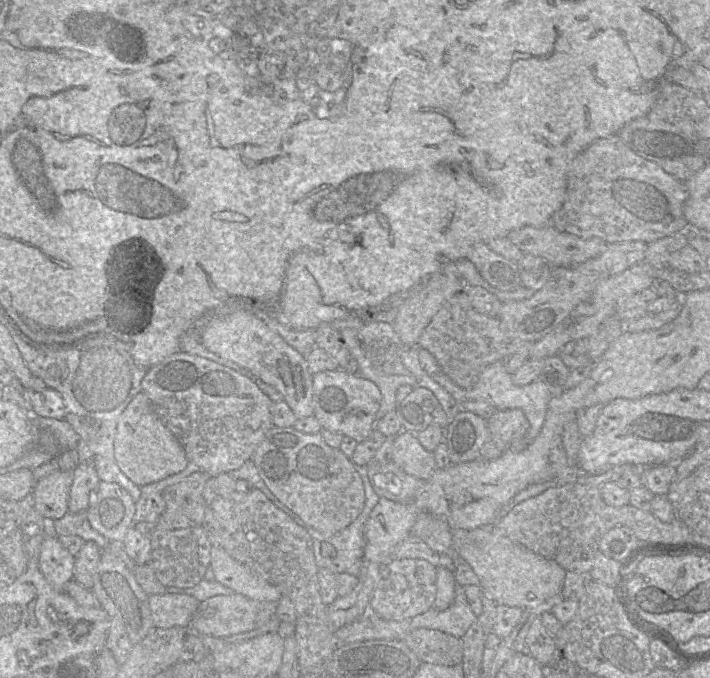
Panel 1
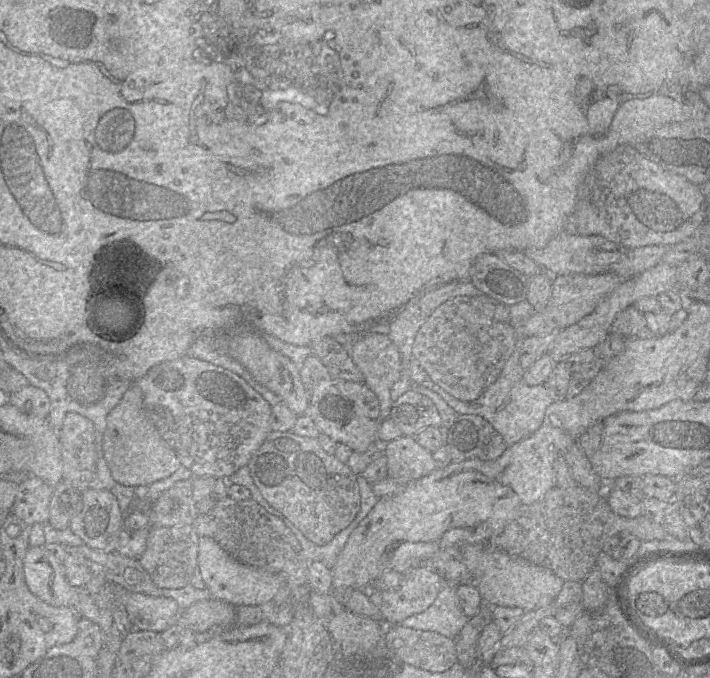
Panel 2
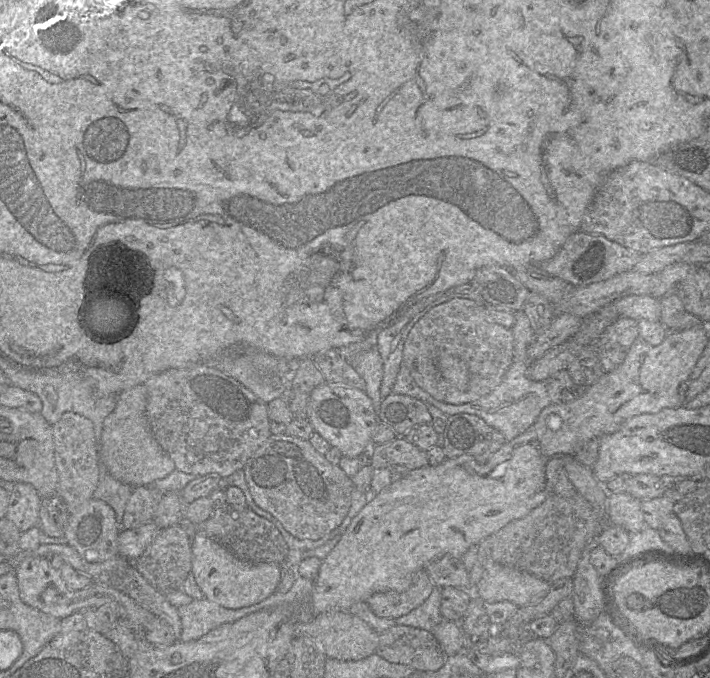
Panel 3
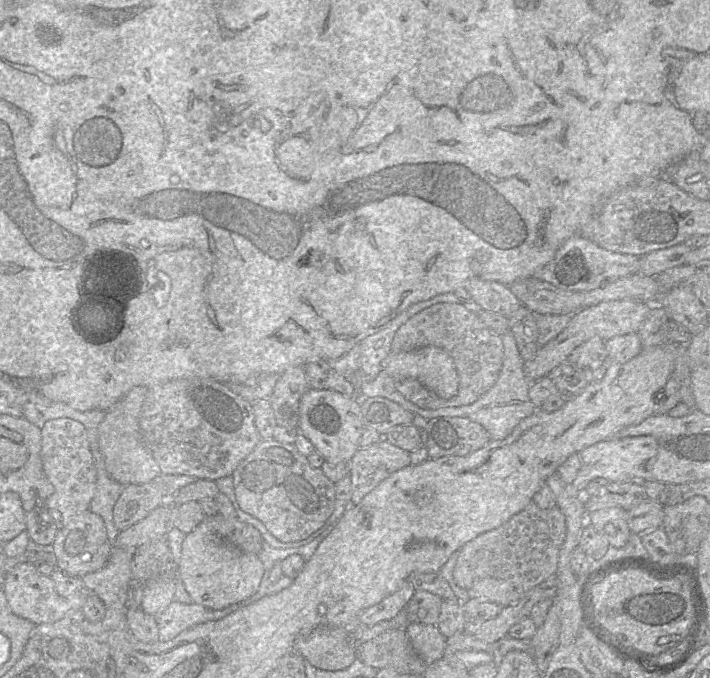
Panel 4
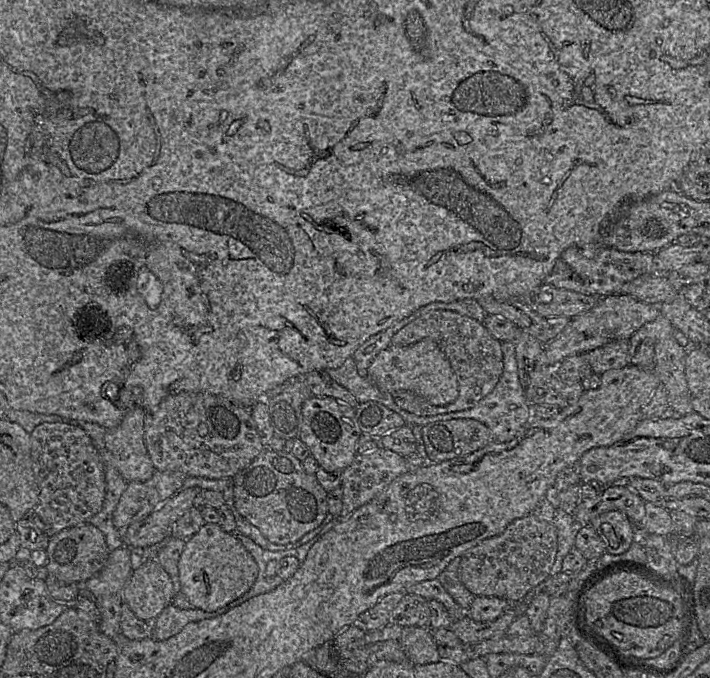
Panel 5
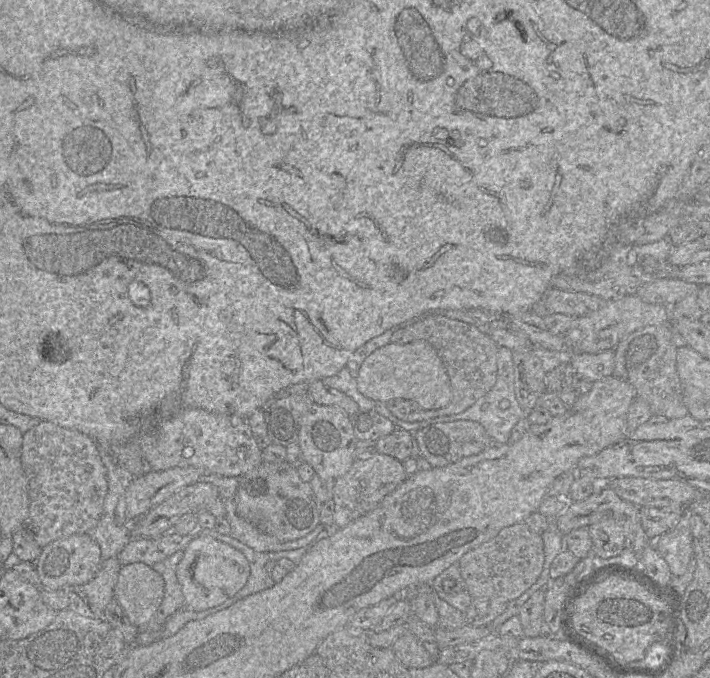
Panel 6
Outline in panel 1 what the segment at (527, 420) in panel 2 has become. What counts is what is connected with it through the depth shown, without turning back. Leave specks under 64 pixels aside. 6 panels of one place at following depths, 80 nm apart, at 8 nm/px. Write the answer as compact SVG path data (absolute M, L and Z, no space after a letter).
M419 348L418 358L425 372L456 400L459 412L473 412L487 421L496 411L515 408L521 409L530 426L522 439L512 443L509 448L510 450L521 451L525 449L539 434L545 420L548 403L552 398L548 387L540 378L528 385L515 385L512 383L512 374L506 370L502 359L487 366L479 375L474 385L469 389L464 389L456 385L443 373L435 357L428 350Z

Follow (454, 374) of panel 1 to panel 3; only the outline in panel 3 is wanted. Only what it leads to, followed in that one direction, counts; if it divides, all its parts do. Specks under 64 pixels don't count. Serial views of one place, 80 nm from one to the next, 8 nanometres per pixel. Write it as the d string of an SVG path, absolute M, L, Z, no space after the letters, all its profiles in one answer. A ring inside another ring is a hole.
M452 298L434 305L411 328L403 347L402 362L406 366L416 384L435 400L448 404L465 404L475 401L493 390L509 368L513 358L513 335L510 328L489 322L485 318L482 306L476 302ZM441 354L451 354L466 363L468 382L466 389L460 390L446 381L438 369L438 358Z

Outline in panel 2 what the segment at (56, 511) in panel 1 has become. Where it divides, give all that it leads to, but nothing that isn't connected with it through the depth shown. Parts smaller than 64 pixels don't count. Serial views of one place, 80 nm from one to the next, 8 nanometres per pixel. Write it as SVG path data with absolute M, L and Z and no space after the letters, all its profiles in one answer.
M37 477L18 485L11 513L28 525L48 524L49 506L54 488Z

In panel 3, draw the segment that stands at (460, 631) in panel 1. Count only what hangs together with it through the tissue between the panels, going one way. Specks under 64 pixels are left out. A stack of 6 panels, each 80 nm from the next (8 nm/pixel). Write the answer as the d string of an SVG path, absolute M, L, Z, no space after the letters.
M435 587L431 595L420 606L409 614L395 619L396 623L432 632L443 621L440 612L442 589L443 587Z

